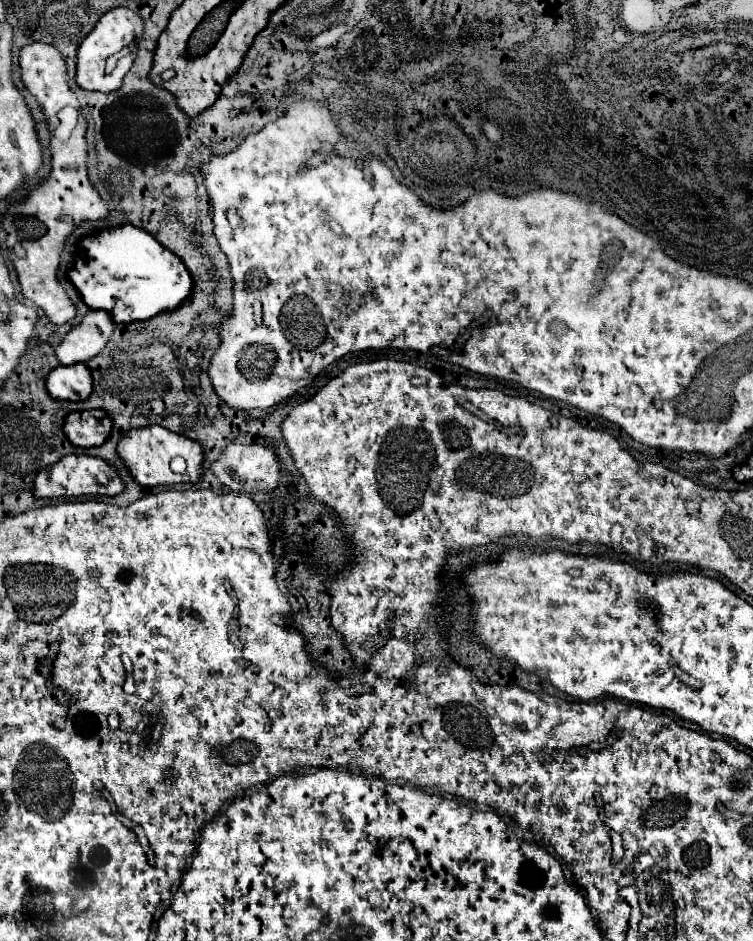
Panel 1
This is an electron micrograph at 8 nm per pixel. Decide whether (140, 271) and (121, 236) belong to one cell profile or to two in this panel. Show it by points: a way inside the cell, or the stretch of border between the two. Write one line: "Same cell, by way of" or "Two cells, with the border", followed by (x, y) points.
Same cell, by way of (123, 254)

